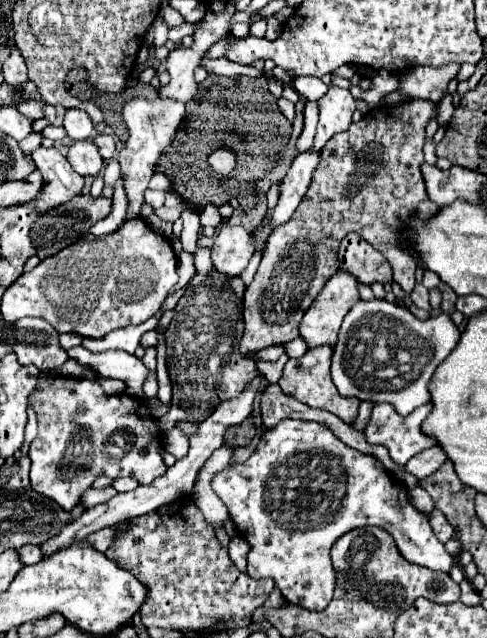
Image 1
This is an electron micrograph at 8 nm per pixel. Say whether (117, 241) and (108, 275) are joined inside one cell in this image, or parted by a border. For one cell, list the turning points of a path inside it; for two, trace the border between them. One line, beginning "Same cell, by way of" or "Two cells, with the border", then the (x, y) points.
Same cell, by way of (110, 257)

